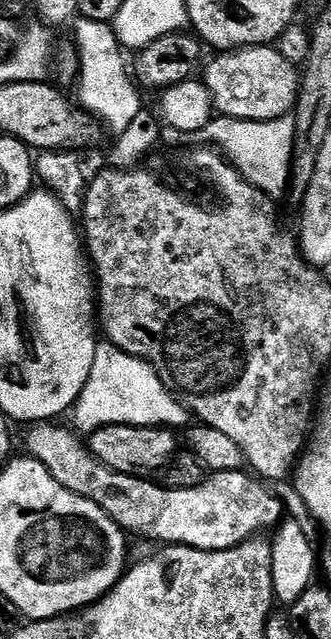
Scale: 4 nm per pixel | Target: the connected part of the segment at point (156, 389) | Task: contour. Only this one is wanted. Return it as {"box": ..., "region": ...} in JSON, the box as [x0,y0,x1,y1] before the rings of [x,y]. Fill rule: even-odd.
{"box":[72,342,188,434],"region":[[[109,342],[99,343],[96,358],[92,362],[92,374],[88,374],[88,382],[78,396],[78,402],[72,409],[74,424],[83,434],[95,432],[109,424],[127,424],[133,428],[156,428],[159,426],[175,426],[182,424],[188,417],[188,409],[181,399],[168,387],[167,381],[146,360],[128,354]]]}

